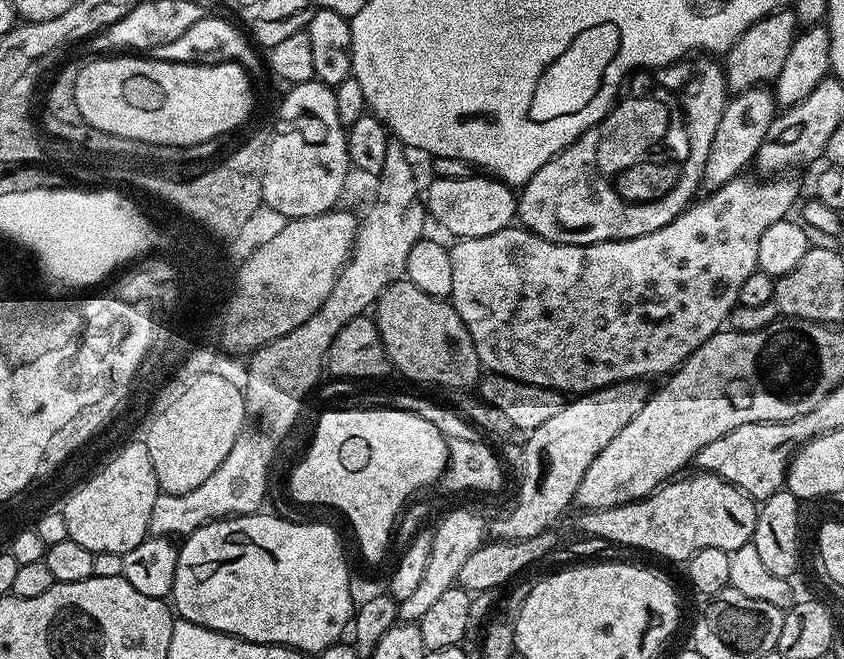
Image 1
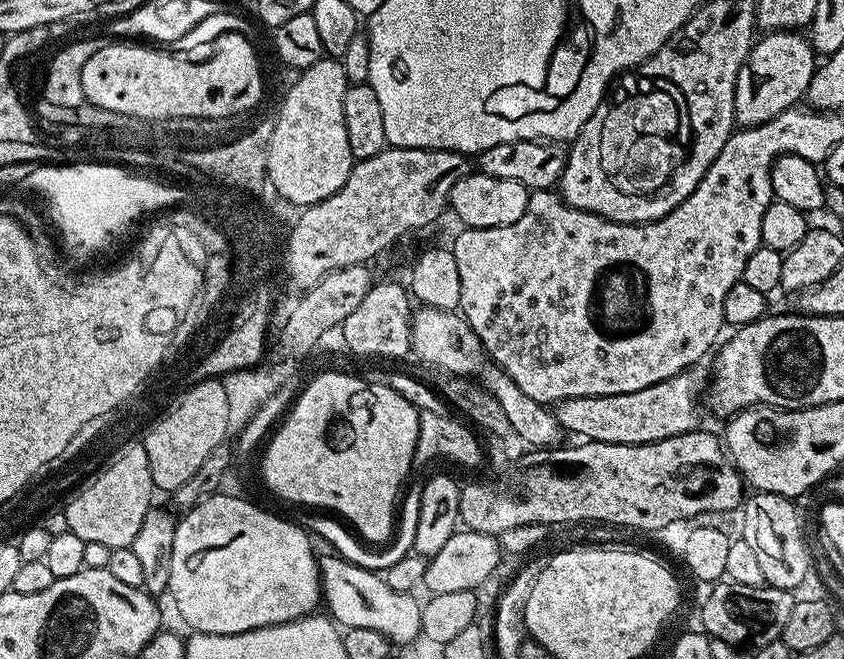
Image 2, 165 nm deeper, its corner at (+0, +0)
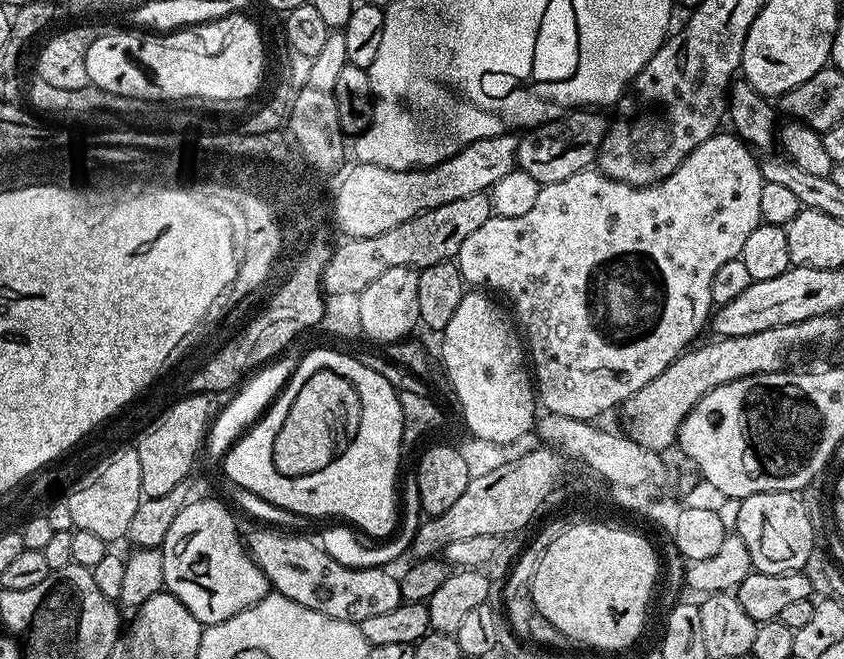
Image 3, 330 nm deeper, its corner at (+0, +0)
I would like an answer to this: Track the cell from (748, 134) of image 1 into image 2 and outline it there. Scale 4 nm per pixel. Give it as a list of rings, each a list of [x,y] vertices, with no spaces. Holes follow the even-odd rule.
[[[796,30],[769,32],[761,35],[753,43],[748,60],[738,74],[738,82],[734,90],[737,125],[765,124],[787,108],[797,107],[805,99],[810,78],[818,67],[818,56],[809,37],[800,35],[804,34]]]

